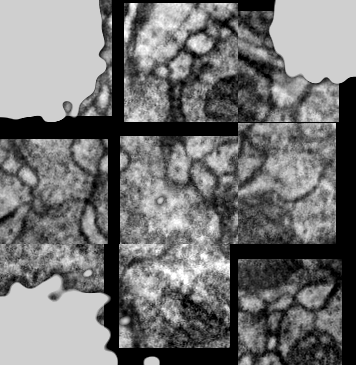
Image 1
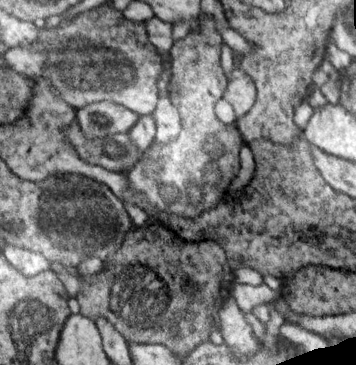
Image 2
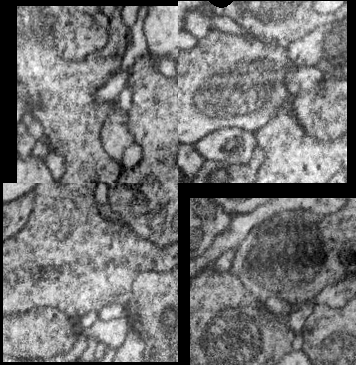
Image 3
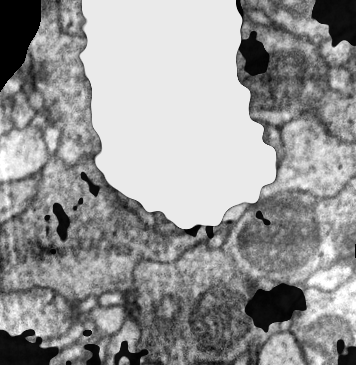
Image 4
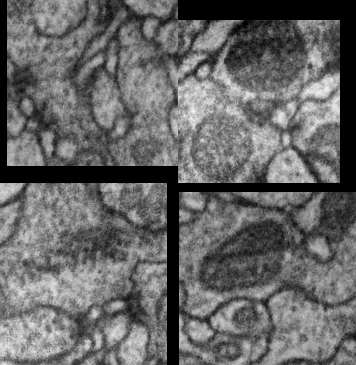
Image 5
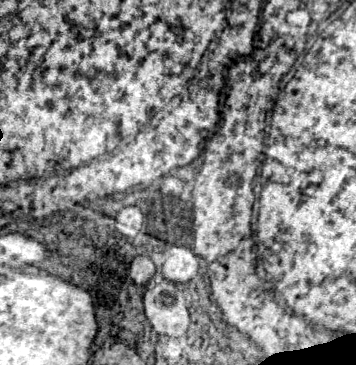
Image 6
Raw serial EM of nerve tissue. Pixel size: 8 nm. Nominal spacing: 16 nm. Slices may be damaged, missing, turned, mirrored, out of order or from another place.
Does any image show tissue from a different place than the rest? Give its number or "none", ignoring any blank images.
6

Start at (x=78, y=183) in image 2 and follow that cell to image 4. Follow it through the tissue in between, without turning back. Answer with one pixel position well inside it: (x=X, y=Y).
(x=287, y=238)

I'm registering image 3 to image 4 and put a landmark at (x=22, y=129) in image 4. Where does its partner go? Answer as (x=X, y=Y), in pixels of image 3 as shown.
(x=24, y=159)

